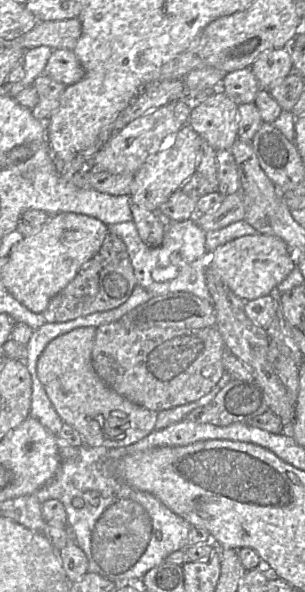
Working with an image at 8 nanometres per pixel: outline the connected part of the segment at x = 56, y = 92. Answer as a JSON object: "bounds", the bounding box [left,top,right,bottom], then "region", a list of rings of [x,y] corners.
{"bounds":[31,74,65,121],"region":[[[45,74],[38,76],[32,85],[38,94],[38,103],[31,110],[32,115],[39,121],[47,121],[58,108],[65,85],[58,83]]]}

